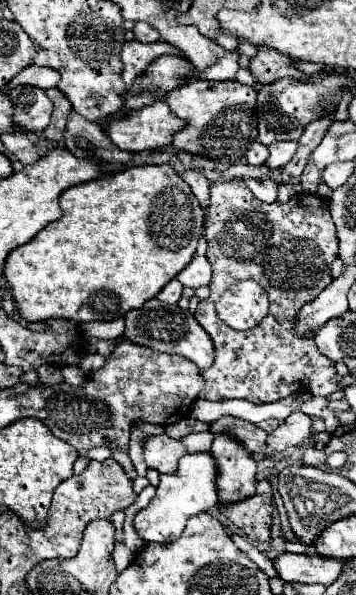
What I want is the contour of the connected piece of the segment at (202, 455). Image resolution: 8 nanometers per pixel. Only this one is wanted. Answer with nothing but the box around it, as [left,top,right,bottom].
[133,452,219,542]

